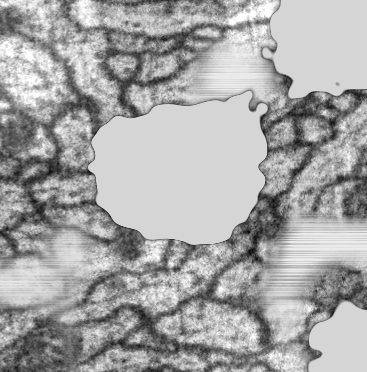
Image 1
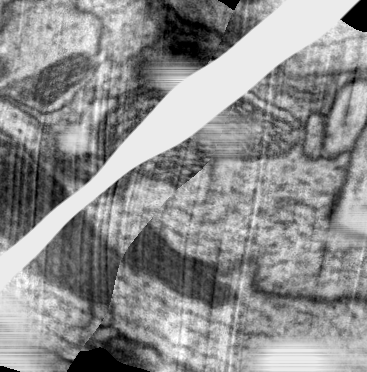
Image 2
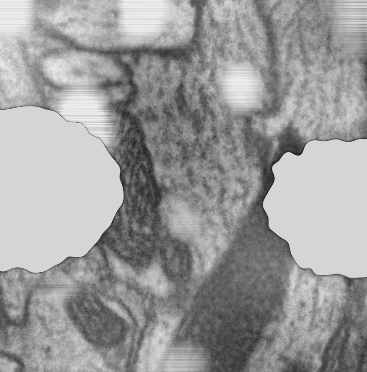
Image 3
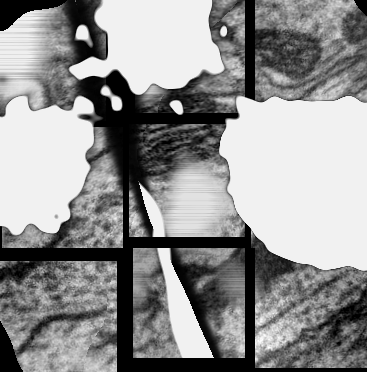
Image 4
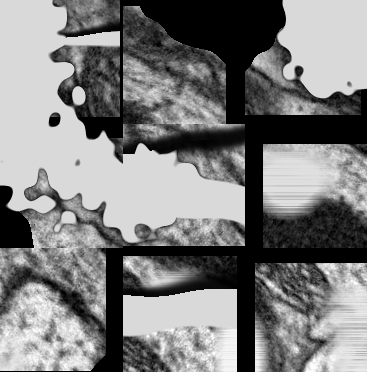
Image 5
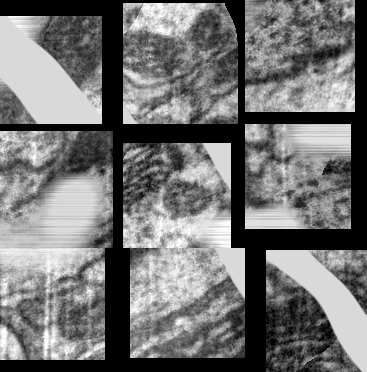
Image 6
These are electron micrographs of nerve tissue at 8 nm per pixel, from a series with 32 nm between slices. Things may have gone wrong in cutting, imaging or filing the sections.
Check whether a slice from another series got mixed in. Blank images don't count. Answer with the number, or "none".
1

